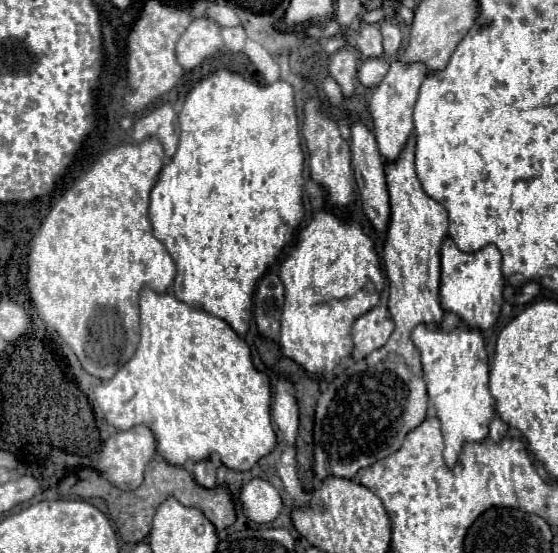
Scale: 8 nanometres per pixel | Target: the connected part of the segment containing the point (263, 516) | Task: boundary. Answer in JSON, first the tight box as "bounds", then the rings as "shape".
{"bounds":[241,478,281,524],"shape":[[[253,478],[241,488],[241,502],[247,516],[259,524],[275,520],[281,512],[279,492],[267,480],[261,478]]]}

